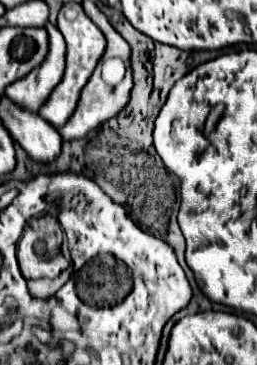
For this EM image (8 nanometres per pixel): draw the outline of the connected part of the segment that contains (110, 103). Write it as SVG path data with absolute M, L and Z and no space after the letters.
M98 65L82 89L76 111L66 121L66 125L58 127L58 133L62 135L62 139L64 141L80 139L94 127L102 125L106 119L118 115L130 99L130 89L132 89L130 71L126 71L126 77L116 87L110 87L102 81L100 65Z

